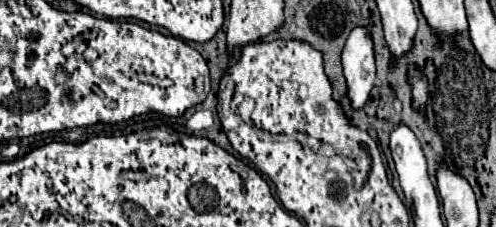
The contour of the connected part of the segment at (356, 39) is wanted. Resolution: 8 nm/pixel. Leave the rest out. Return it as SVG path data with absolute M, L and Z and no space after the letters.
M357 26L349 34L343 48L343 74L353 108L363 108L375 82L375 50L369 28Z

